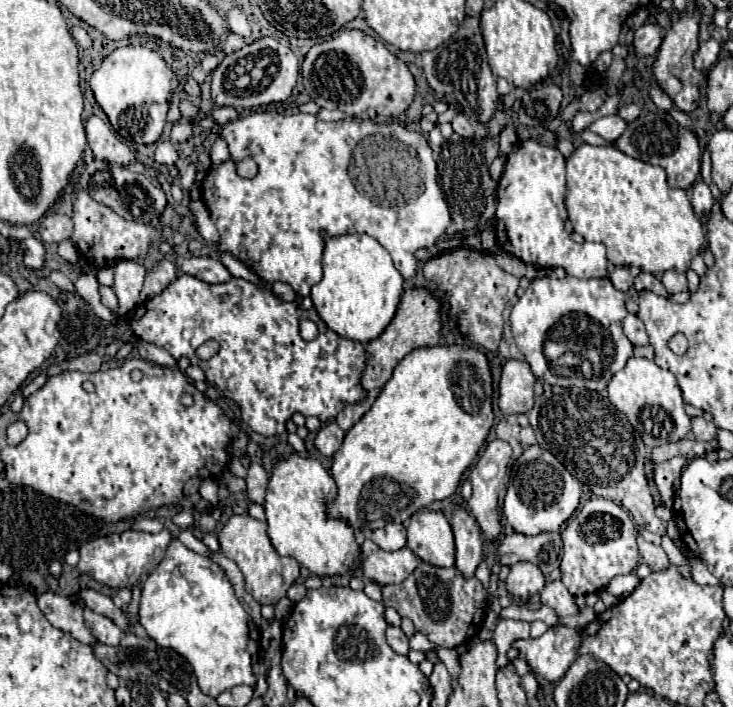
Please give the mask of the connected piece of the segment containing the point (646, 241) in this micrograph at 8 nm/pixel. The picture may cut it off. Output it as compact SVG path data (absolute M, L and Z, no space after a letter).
M582 143L566 159L566 209L574 231L580 233L586 241L606 245L608 261L616 267L636 265L650 273L664 273L670 267L686 271L692 257L704 245L702 223L694 215L686 191L672 189L666 183L666 171L662 171L662 167L628 157L612 143L602 147Z

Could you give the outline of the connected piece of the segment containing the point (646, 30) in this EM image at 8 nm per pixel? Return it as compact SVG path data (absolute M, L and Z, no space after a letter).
M644 23L634 31L634 51L638 55L654 55L664 39L664 29L658 23Z

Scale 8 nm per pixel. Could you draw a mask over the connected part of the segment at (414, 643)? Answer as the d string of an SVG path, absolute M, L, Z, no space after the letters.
M414 631L414 635L410 637L410 647L416 649L416 651L424 651L424 653L428 653L428 651L432 651L436 645L430 643L430 641L426 639L426 635L422 635L420 631Z

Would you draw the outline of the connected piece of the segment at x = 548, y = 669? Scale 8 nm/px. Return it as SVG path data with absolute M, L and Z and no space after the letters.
M566 625L550 627L538 639L522 639L512 645L520 649L520 657L526 659L536 677L546 681L558 681L566 675L568 667L574 663L578 649L582 645L582 629L572 629Z

